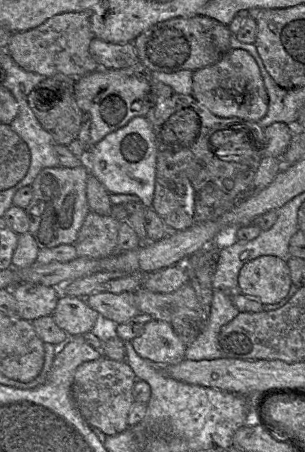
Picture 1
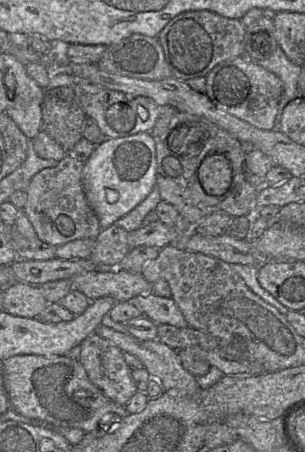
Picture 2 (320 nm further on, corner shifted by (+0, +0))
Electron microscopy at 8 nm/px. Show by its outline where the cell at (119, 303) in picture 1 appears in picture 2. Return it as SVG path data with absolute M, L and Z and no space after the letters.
M154 294L139 295L127 301L138 308L142 315L156 324L168 324L174 327L187 327L187 322L172 298Z

